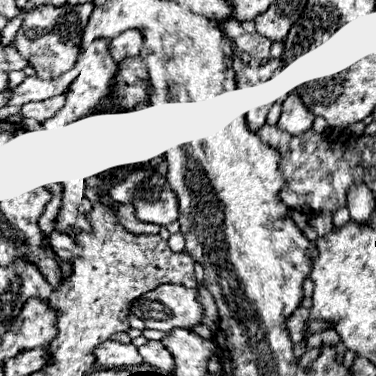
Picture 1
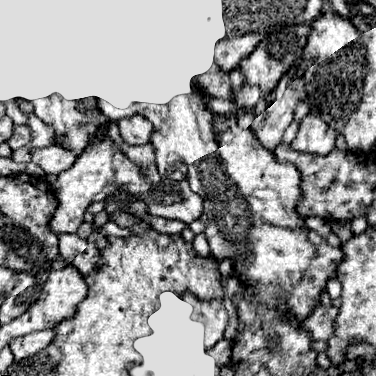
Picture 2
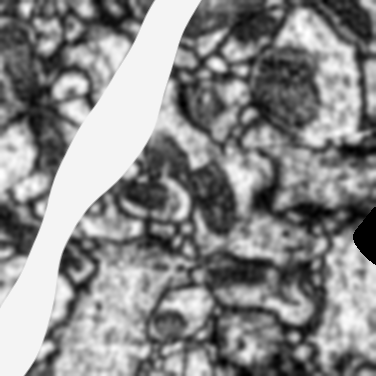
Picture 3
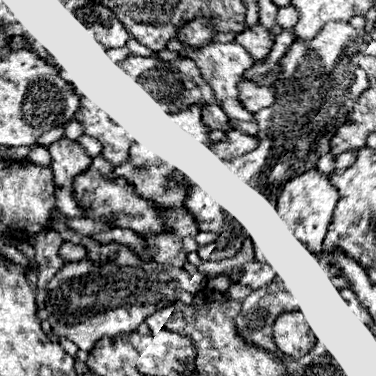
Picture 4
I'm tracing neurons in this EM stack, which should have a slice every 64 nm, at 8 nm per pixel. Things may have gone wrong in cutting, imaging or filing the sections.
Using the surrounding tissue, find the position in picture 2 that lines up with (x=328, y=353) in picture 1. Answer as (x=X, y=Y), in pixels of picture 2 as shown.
(x=361, y=354)

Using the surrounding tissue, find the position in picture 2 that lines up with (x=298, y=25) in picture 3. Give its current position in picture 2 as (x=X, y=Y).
(x=329, y=41)

